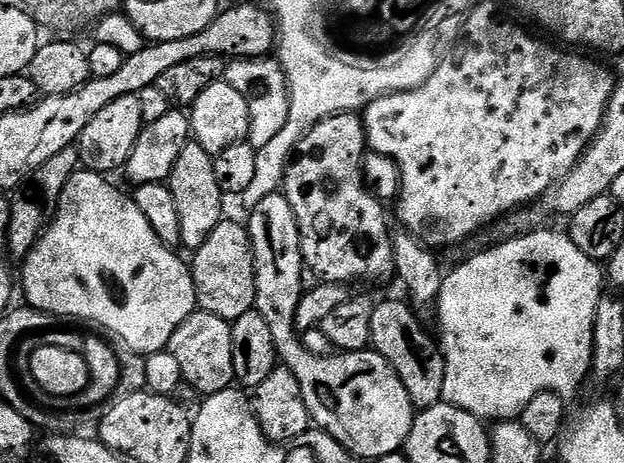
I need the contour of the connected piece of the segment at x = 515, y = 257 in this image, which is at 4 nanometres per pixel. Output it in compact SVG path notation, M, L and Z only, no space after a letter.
M535 232L516 235L514 238L504 239L503 244L496 248L487 248L484 252L476 254L472 260L456 266L452 272L448 271L443 277L441 294L437 301L437 313L439 312L439 332L437 340L441 345L446 358L445 366L445 390L443 400L446 403L457 406L469 414L478 416L484 422L502 422L522 417L525 406L533 402L533 398L542 392L556 392L564 398L571 395L582 386L591 375L591 355L593 354L593 322L597 314L597 302L605 294L605 272L601 269L600 261L591 260L571 241L570 235L559 232Z

